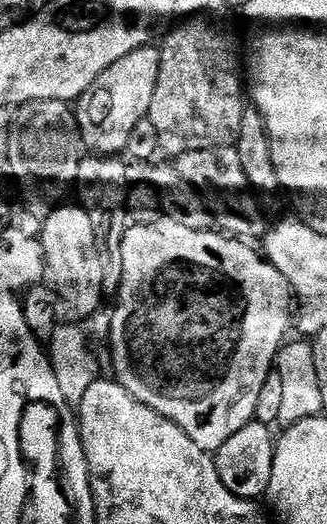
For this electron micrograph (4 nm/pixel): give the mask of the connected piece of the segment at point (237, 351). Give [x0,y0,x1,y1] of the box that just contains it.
[107,216,295,452]

